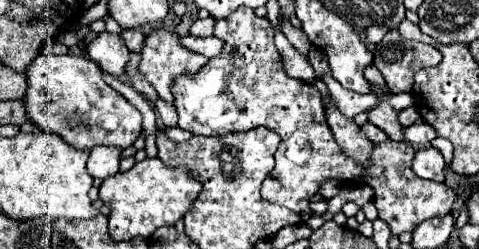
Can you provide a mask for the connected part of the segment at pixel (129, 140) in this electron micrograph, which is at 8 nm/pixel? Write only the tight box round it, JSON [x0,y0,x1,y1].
[26,55,142,151]

